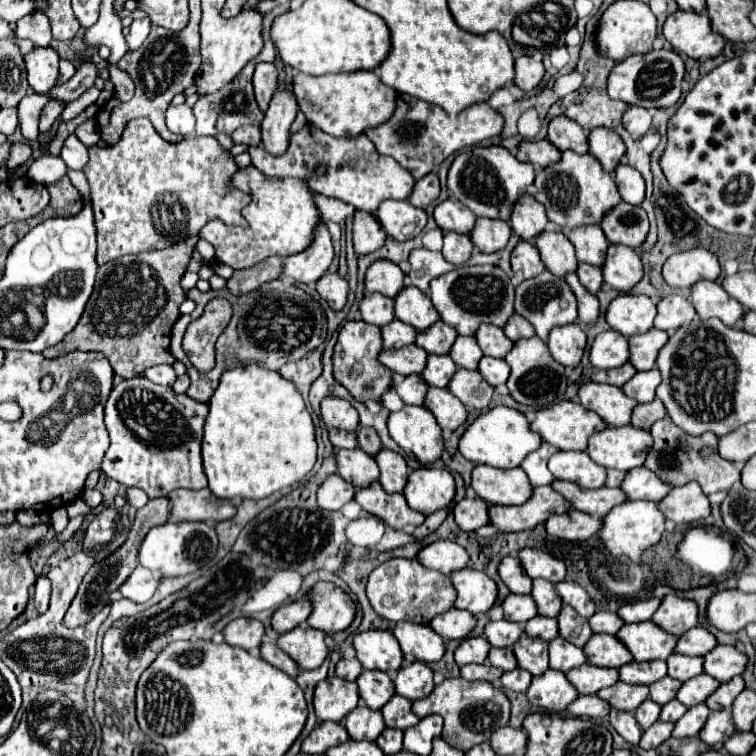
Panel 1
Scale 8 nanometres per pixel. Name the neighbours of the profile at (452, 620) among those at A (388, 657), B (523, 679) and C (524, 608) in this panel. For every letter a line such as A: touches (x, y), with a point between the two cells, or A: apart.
A: apart
B: apart
C: apart

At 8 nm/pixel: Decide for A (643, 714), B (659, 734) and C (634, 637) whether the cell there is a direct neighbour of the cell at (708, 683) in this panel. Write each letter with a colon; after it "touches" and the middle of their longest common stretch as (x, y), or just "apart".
A: apart
B: apart
C: apart

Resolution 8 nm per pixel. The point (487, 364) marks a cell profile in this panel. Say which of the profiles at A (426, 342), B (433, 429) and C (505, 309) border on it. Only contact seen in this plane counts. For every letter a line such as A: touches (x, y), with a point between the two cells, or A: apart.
A: apart
B: apart
C: apart

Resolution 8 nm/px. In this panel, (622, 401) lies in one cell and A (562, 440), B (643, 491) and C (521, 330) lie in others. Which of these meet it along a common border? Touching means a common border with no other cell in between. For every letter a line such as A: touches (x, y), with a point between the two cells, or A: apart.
A: touches (592, 411)
B: apart
C: apart

